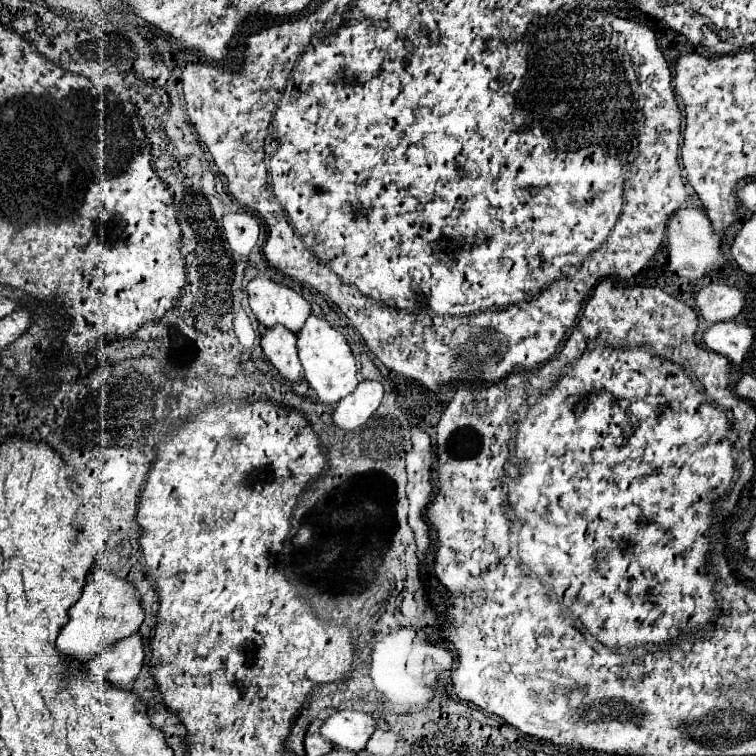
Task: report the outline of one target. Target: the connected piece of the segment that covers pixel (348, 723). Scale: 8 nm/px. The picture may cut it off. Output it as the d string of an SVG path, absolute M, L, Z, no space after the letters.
M338 710L324 720L320 734L322 738L330 740L334 746L340 746L352 752L360 752L364 750L374 728L376 724L372 716L362 714L362 712Z

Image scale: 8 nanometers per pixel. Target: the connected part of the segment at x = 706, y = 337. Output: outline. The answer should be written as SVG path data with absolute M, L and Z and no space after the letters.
M718 322L704 330L702 344L706 350L712 350L728 358L734 366L740 366L754 342L754 332L746 324L738 322Z

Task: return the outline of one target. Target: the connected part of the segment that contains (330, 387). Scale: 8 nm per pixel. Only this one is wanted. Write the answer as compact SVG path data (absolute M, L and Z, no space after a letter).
M310 316L308 322L304 324L304 330L300 330L300 334L296 334L296 338L298 338L296 340L298 356L300 356L300 362L304 368L304 378L316 390L318 398L324 404L336 404L346 394L352 394L352 390L356 390L356 386L358 386L356 362L350 352L350 346L346 344L346 340L340 332L330 328L330 324L326 320Z

